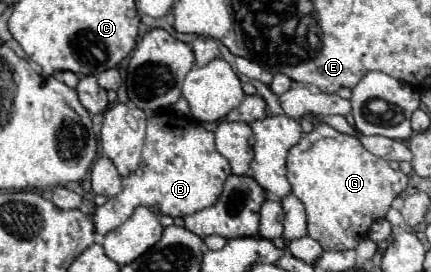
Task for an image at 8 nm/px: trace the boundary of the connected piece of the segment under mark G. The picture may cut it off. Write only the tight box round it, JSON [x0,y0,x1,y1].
[287,124,407,252]

